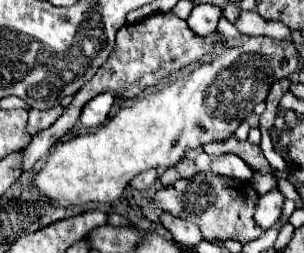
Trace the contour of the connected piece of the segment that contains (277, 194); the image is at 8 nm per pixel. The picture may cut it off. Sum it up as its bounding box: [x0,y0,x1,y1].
[256,188,284,230]

